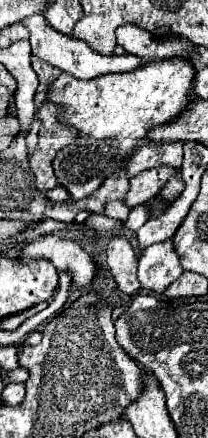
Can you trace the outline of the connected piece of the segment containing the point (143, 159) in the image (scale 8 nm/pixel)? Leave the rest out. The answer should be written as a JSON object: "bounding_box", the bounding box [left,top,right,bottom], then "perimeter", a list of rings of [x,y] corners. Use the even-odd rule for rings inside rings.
{"bounding_box":[127,142,183,174],"perimeter":[[[163,142],[159,146],[141,146],[137,154],[131,156],[127,164],[127,174],[139,174],[155,166],[175,166],[181,168],[183,162],[183,142]]]}

